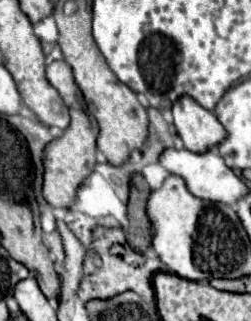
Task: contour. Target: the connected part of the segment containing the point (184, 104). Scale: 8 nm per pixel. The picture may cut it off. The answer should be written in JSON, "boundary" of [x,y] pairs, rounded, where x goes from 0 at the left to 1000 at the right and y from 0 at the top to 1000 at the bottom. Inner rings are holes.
{"boundary":[[[713,302],[689,333],[689,389],[753,470],[825,470],[888,439],[888,389],[857,371],[857,352],[809,340],[769,302]]]}

